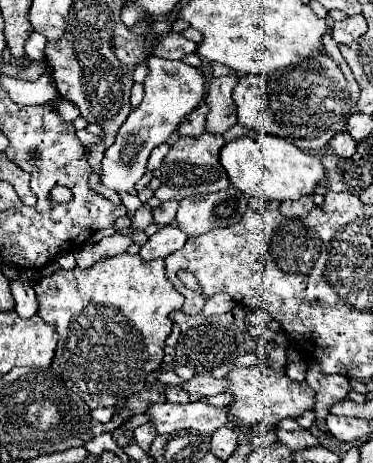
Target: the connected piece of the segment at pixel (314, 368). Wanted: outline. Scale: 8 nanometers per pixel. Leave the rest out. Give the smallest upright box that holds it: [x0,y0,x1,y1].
[306,362,350,432]

